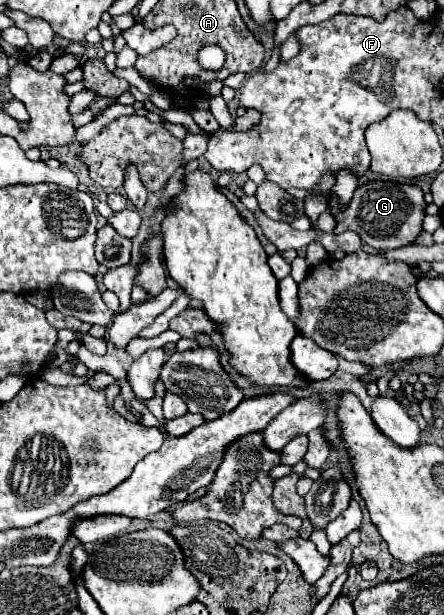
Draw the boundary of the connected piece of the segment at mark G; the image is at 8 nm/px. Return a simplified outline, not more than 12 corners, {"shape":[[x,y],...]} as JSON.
{"shape":[[370,181],[348,205],[334,233],[374,249],[412,245],[426,215],[418,185]]}

